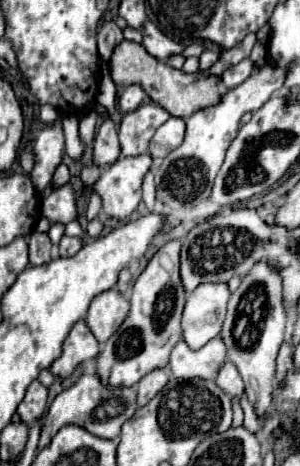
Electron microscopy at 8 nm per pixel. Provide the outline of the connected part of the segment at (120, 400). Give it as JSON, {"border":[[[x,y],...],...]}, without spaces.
{"border":[[[81,375],[69,389],[61,391],[45,417],[43,429],[41,429],[41,439],[39,439],[39,449],[43,449],[45,445],[49,445],[49,441],[55,437],[55,433],[73,423],[79,425],[83,429],[87,429],[89,433],[103,437],[103,439],[117,439],[121,433],[121,425],[133,417],[133,413],[137,411],[137,401],[135,401],[135,387],[129,389],[107,389],[101,385],[97,375]]]}

